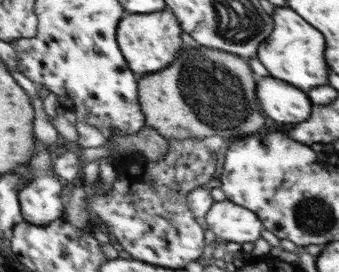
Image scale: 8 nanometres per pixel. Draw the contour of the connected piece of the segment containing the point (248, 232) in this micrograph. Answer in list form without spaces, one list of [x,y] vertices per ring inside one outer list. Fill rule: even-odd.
[[[226,199],[213,202],[202,220],[217,240],[232,243],[253,243],[263,230],[262,221],[255,212]]]

